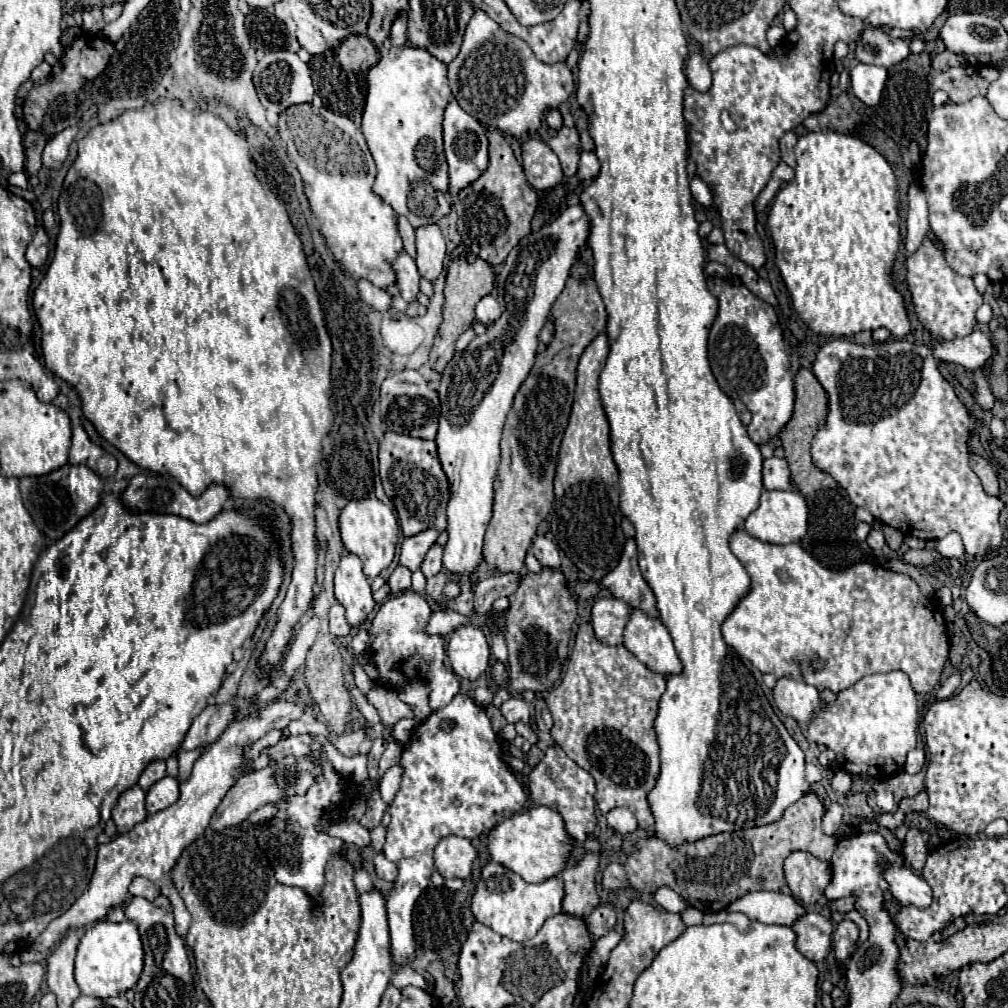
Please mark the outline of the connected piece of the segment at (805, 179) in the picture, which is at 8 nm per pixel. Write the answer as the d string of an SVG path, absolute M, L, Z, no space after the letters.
M805 133L795 145L795 155L795 179L779 189L767 219L776 265L795 311L817 333L851 337L865 329L885 327L893 337L905 337L911 325L903 297L893 283L893 265L899 249L899 189L891 165L865 141L841 133Z

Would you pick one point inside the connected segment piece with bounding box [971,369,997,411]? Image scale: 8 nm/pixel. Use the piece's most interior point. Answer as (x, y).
(984, 398)

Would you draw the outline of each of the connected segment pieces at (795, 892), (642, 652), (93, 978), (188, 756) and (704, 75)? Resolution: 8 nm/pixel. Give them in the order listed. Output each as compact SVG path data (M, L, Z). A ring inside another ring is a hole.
M795 851L785 861L785 879L791 895L803 905L811 907L823 895L827 881L831 879L829 863L821 863L809 853Z
M633 611L625 627L625 647L651 671L669 677L683 671L671 635L659 619Z
M129 919L121 923L99 921L85 931L77 947L75 959L75 981L83 995L89 997L117 997L137 985L143 971L143 945L139 939L137 925Z
M197 747L193 751L179 751L177 753L177 761L179 761L179 775L177 775L177 781L179 783L185 783L191 775L191 769L193 769L193 763L201 757L203 753L203 747Z
M697 49L689 55L685 75L687 75L689 85L697 91L707 91L711 87L711 71L709 71L709 63L703 55L703 49Z

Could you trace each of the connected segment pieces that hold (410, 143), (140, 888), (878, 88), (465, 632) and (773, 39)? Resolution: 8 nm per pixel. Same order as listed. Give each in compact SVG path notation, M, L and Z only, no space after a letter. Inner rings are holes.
M401 13L391 27L391 51L367 73L369 87L361 131L377 165L373 193L419 229L435 225L451 211L441 129L451 89L447 67L441 61L431 57L425 49L405 45L405 23L407 13Z
M135 877L135 879L131 881L129 893L131 893L131 895L137 895L137 897L145 897L147 901L153 901L153 899L159 895L159 889L157 889L157 885L151 883L149 879L145 879L145 877Z
M859 63L851 69L851 89L853 89L855 97L861 99L869 107L875 107L879 103L885 81L887 81L885 67Z
M463 625L449 637L447 655L459 677L475 681L489 667L489 643L479 627Z
M771 25L769 29L767 29L767 43L771 45L771 47L775 47L783 37L785 37L785 29L781 27L781 25Z

